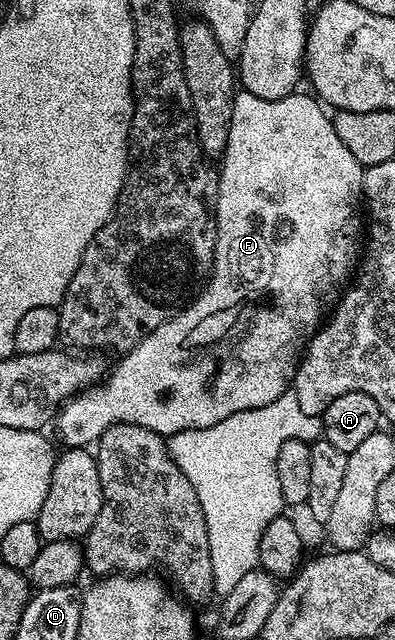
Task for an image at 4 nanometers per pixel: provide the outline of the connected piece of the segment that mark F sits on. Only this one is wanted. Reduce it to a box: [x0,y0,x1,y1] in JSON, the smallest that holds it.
[55,89,365,448]

